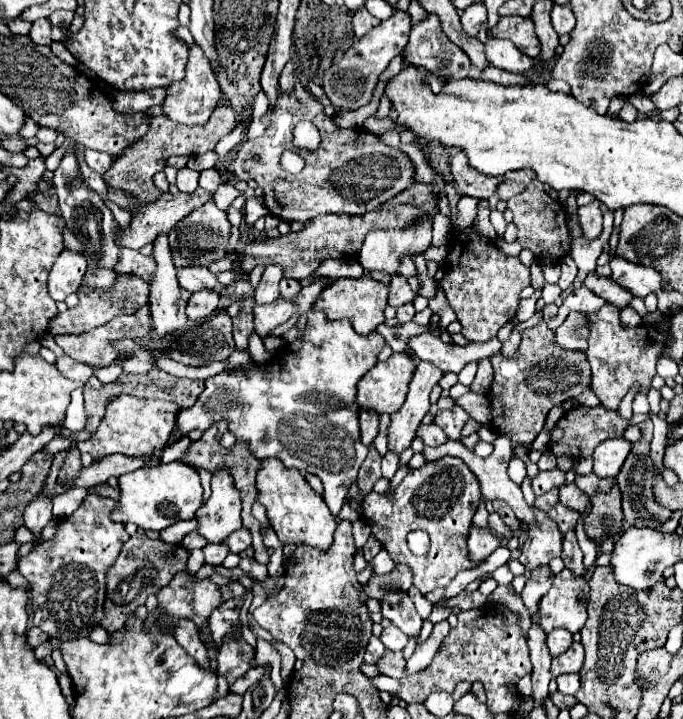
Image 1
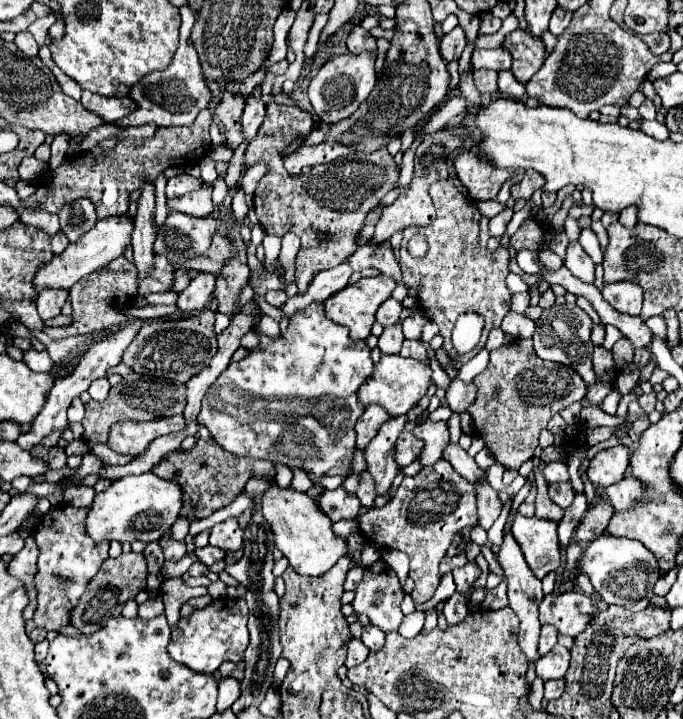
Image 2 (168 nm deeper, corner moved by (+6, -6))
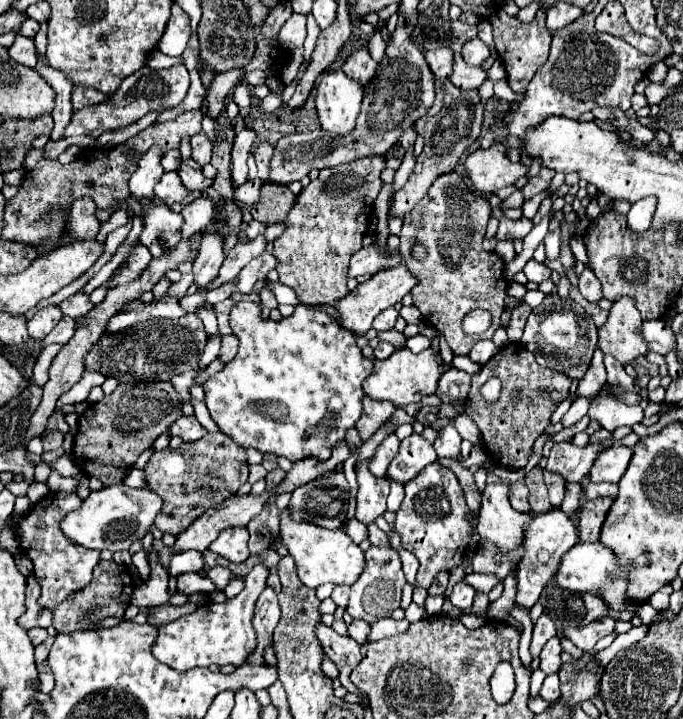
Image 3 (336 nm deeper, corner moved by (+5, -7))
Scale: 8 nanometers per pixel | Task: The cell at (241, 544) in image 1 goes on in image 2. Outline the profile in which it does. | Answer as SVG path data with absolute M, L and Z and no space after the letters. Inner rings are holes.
M207 545L207 547L201 547L201 549L195 549L193 555L197 557L197 561L201 561L203 565L213 565L217 561L221 561L225 557L225 551L219 551L217 547L213 545Z

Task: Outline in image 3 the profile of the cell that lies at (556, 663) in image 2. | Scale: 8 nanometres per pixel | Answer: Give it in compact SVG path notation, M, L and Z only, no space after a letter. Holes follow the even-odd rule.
M554 636L540 652L540 670L546 674L558 674L562 660L560 660L562 648L560 648L560 638Z

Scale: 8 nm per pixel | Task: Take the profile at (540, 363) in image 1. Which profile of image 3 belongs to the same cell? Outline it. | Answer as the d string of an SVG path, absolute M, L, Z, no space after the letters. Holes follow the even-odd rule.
M512 342L500 348L498 354L492 356L490 362L486 362L482 370L472 376L470 402L464 406L464 412L480 428L484 452L490 458L494 456L494 462L498 466L518 470L528 464L528 458L532 456L534 440L550 424L550 414L556 410L556 406L570 396L570 386L572 386L572 380L566 374L554 372L552 368L542 368L540 364L536 364L532 352L528 352L518 342ZM490 376L498 376L502 380L502 394L500 394L500 400L494 404L486 402L480 396L480 386Z

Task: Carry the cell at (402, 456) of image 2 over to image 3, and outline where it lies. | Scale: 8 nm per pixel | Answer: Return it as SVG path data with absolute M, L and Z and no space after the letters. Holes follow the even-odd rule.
M396 434L386 436L386 440L378 446L376 454L370 460L370 472L374 472L374 476L386 476L392 458L398 454L398 448L400 448L398 436Z

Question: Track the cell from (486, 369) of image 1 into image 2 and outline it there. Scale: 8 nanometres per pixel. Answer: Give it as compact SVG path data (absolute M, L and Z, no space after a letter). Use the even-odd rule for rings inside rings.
M451 379L447 391L445 391L445 399L447 405L453 413L465 413L467 407L475 401L475 385L473 383L465 383L461 379Z

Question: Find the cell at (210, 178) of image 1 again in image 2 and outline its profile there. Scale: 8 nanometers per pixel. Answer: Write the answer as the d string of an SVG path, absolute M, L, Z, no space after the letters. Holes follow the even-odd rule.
M203 185L199 191L193 191L189 195L183 195L181 199L167 201L169 211L181 211L193 217L205 217L213 213L213 201L211 201L211 187Z

